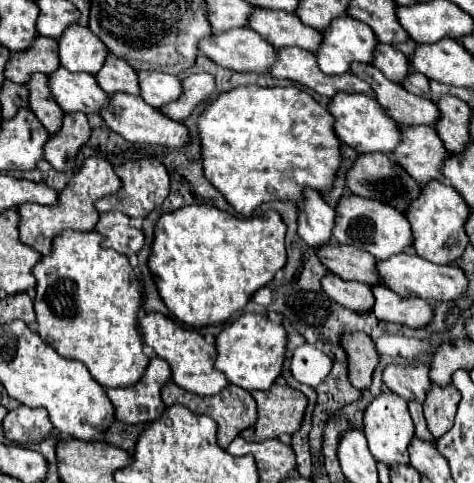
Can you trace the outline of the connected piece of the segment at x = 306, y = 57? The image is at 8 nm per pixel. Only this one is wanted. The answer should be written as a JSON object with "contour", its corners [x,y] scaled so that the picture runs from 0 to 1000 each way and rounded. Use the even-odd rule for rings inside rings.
{"contour":[[[635,99],[584,104],[584,128],[576,133],[576,145],[568,145],[568,153],[580,161],[605,161],[631,170],[690,203],[703,203],[711,190],[787,195],[783,178],[770,166],[757,166],[749,153],[719,153],[719,157],[681,153],[669,137],[669,116]]]}

